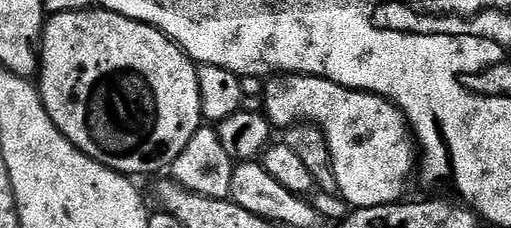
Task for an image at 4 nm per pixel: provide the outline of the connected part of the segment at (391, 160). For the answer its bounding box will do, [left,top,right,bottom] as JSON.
[280,74,418,210]

